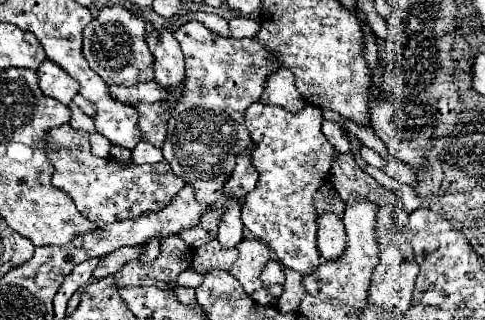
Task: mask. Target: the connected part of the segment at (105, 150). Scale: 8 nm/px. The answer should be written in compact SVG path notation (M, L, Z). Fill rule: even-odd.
M90 134L90 144L92 144L92 152L96 154L96 156L102 156L102 158L106 158L106 156L110 156L110 148L112 148L112 144L110 144L110 140L108 138L102 138L100 134Z

